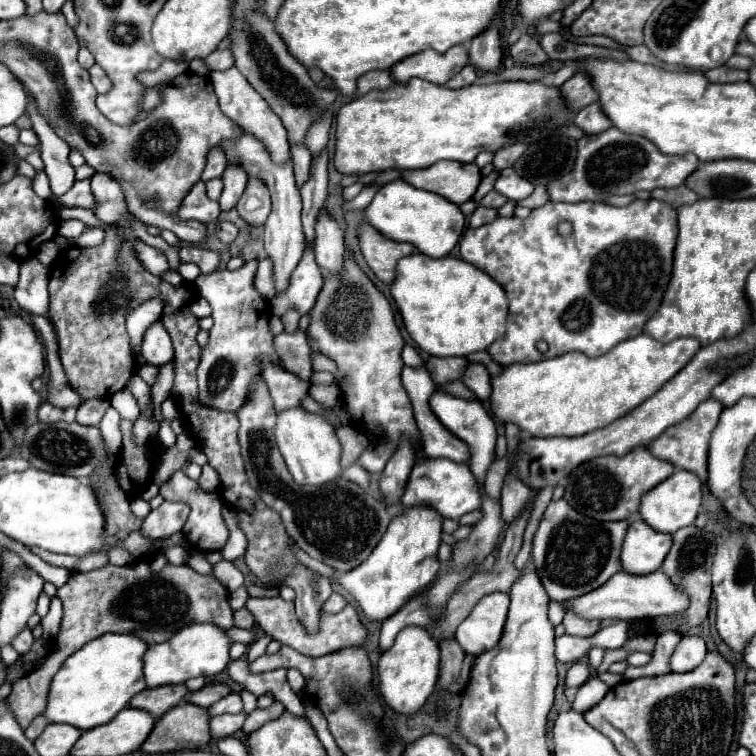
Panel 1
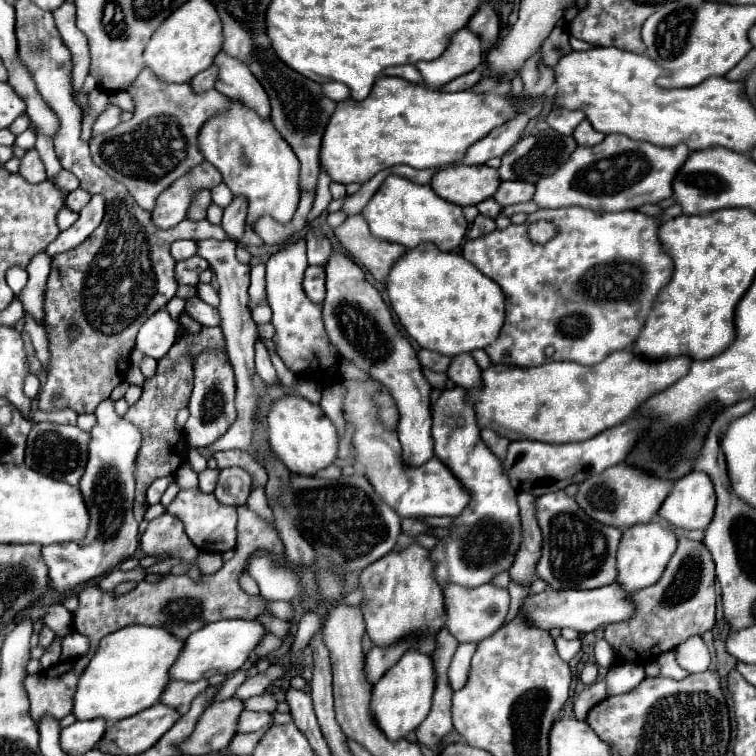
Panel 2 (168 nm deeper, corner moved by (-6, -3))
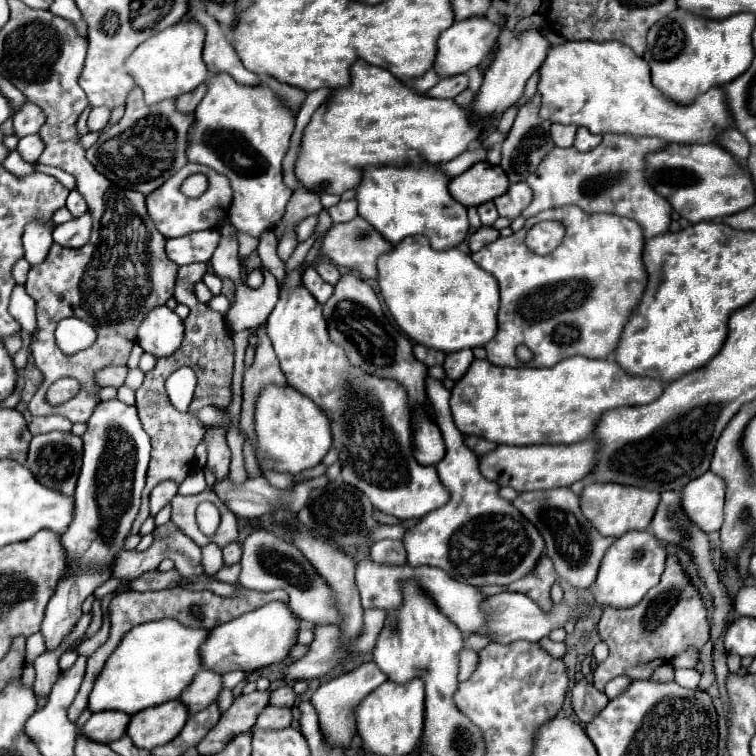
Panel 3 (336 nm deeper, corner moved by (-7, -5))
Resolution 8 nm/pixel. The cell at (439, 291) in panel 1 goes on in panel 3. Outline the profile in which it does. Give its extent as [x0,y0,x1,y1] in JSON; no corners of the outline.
[378,235,498,353]

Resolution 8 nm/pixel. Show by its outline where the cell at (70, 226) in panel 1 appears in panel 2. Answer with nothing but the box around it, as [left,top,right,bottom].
[57,207,77,231]

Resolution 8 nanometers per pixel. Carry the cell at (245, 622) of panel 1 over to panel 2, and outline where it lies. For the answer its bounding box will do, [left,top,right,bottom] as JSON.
[257,615,291,637]

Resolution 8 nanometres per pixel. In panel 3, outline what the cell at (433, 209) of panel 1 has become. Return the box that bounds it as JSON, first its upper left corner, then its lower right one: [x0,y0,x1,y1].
[356,163,468,251]

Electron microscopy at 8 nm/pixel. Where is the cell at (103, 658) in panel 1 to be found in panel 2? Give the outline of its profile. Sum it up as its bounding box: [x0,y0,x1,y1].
[73,625,183,721]

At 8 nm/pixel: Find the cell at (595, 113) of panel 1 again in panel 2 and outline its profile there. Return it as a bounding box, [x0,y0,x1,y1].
[573,119,605,147]

